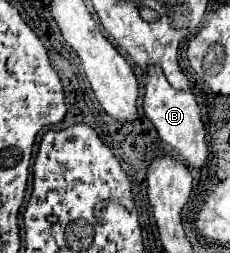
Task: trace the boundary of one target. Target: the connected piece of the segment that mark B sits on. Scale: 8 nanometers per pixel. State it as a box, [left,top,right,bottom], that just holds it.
[144,68,208,168]

